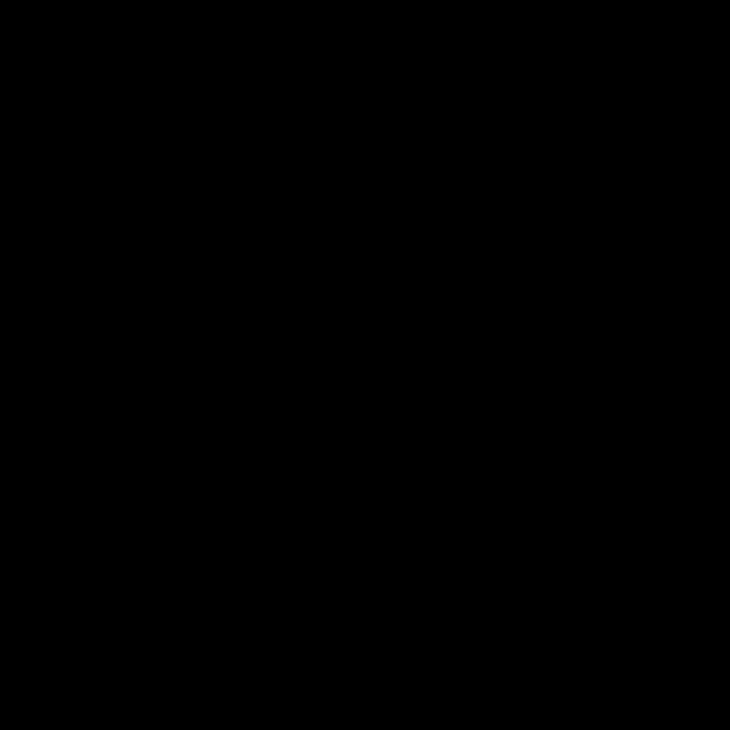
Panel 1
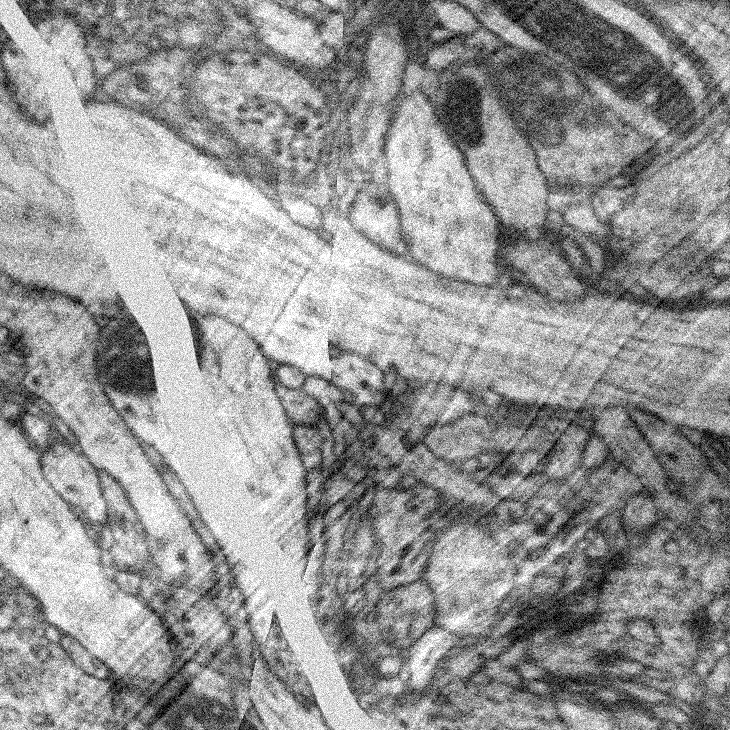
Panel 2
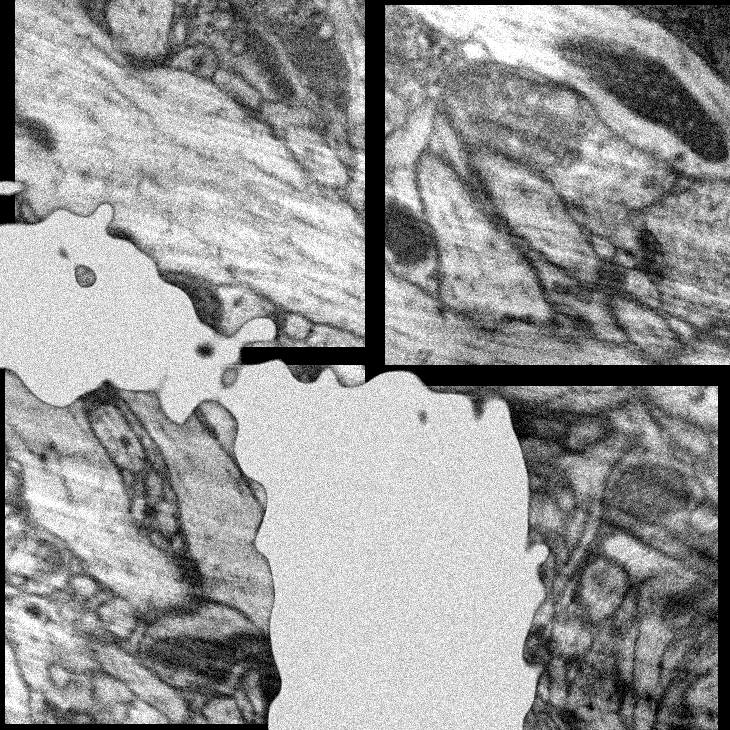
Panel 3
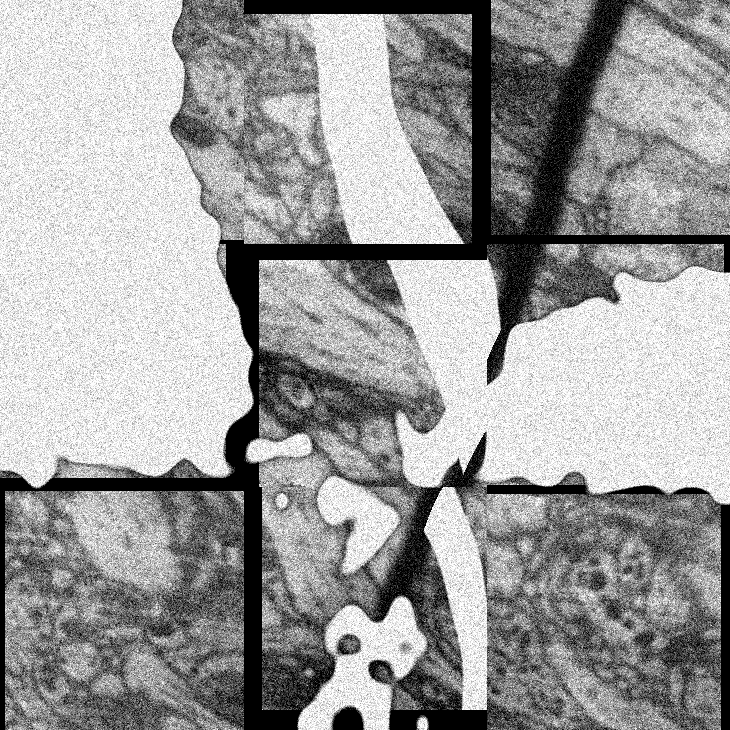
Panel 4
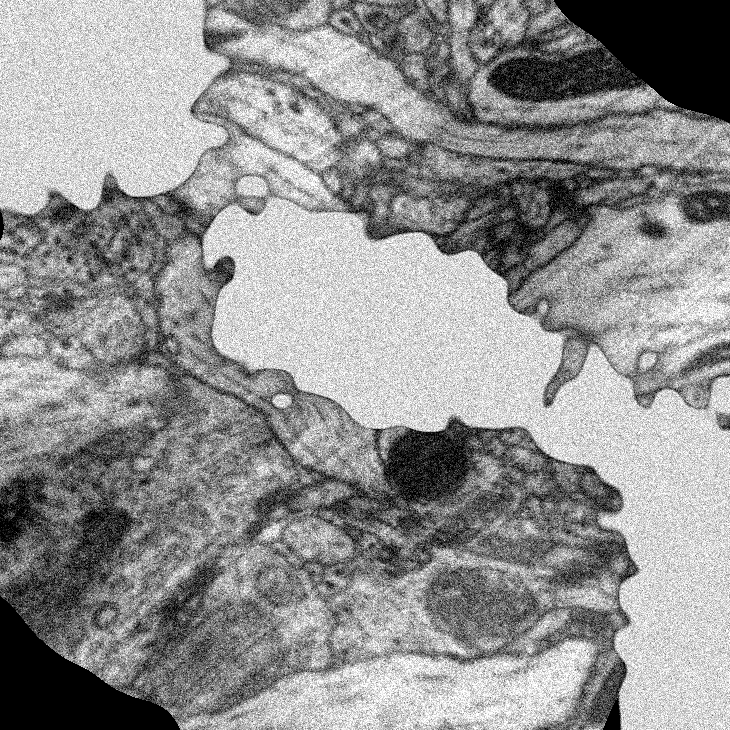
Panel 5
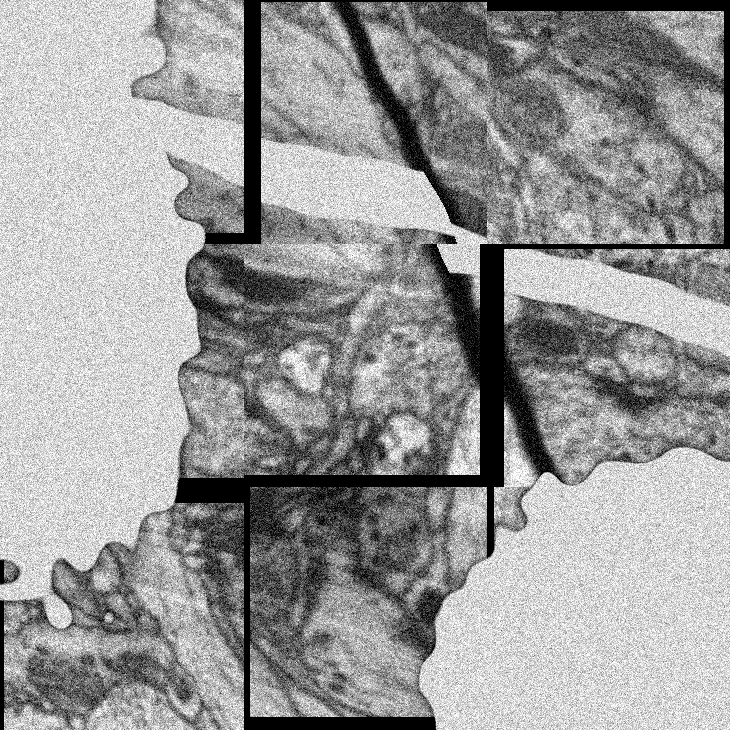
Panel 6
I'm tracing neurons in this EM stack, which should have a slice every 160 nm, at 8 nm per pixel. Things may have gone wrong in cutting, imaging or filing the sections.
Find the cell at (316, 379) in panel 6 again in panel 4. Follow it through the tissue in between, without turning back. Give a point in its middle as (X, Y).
(294, 389)

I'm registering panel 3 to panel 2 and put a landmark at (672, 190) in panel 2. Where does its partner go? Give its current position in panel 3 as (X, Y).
(712, 205)

